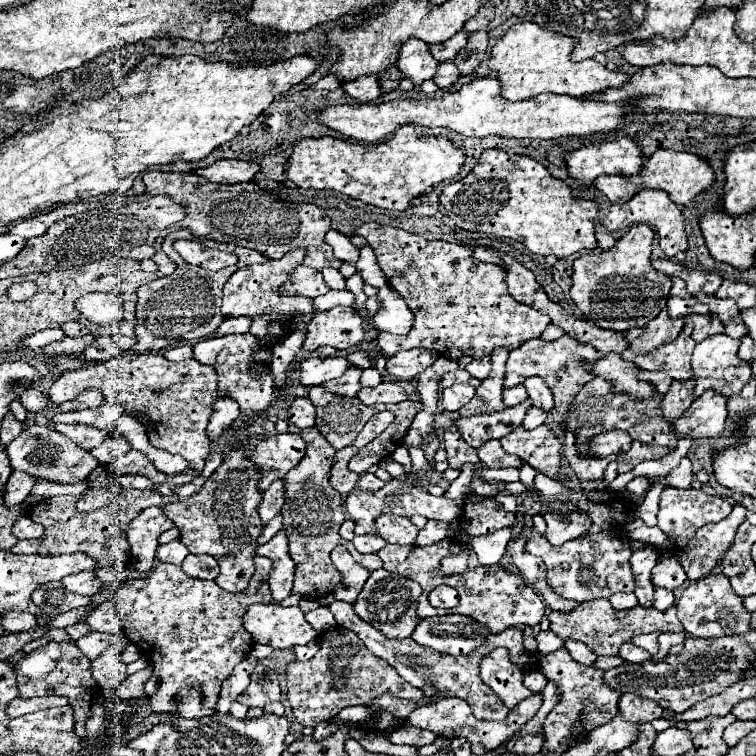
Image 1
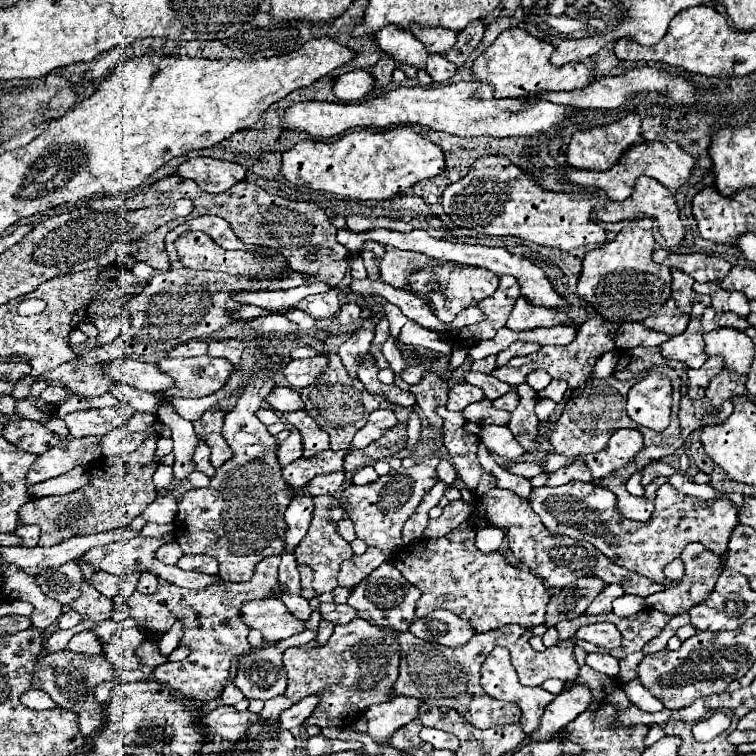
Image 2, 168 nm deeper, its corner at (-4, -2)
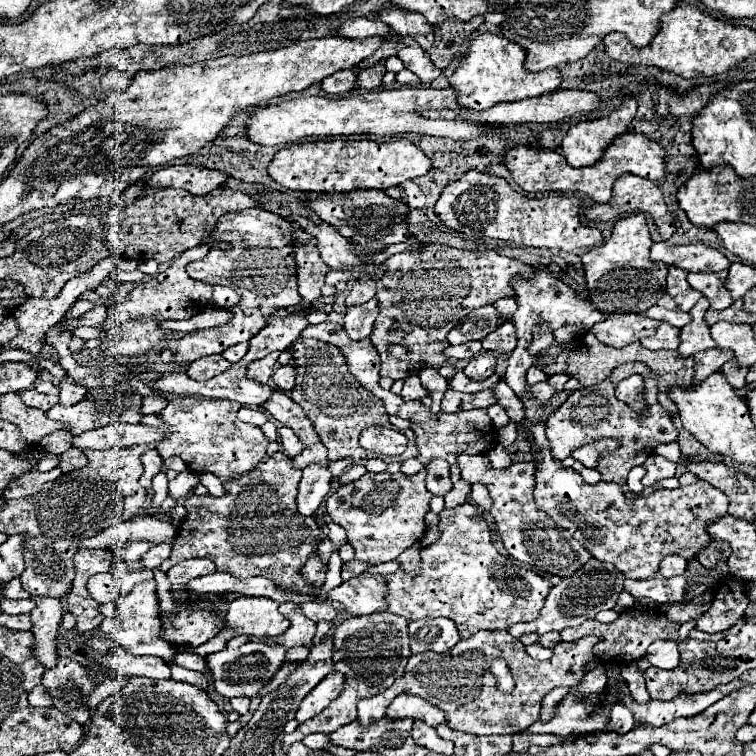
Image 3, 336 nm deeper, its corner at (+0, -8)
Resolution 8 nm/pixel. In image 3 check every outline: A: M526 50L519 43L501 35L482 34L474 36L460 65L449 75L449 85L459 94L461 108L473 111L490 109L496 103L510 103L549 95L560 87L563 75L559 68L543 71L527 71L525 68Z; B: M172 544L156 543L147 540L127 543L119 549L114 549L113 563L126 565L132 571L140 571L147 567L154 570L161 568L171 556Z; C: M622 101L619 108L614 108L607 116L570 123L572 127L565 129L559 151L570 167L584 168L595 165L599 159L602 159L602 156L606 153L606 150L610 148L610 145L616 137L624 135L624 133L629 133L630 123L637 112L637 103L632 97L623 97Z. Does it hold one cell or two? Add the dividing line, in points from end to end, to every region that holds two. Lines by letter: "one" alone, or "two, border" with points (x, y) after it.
A: one
B: two, border (159, 544), (155, 544), (141, 556), (140, 561), (144, 566)
C: one

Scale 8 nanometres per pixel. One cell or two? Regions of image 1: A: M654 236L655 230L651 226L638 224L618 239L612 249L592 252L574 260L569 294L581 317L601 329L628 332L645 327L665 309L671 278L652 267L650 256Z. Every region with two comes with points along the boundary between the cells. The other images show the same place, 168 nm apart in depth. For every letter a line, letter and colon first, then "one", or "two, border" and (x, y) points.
A: one

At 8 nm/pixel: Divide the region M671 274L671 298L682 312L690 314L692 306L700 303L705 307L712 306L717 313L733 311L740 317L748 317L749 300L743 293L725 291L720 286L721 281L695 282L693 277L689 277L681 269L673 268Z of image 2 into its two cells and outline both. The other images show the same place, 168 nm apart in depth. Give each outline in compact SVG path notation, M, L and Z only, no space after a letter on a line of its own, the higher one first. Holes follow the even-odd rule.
M677 268L671 269L671 274L671 298L682 312L690 314L692 306L696 303L704 304L705 307L711 306L711 297L708 294L696 292L692 287L695 282L693 277L689 277L684 271Z
M721 281L694 282L692 287L696 292L708 294L711 297L711 306L714 312L733 311L740 317L748 317L749 300L746 295L738 291L725 291L720 286Z

